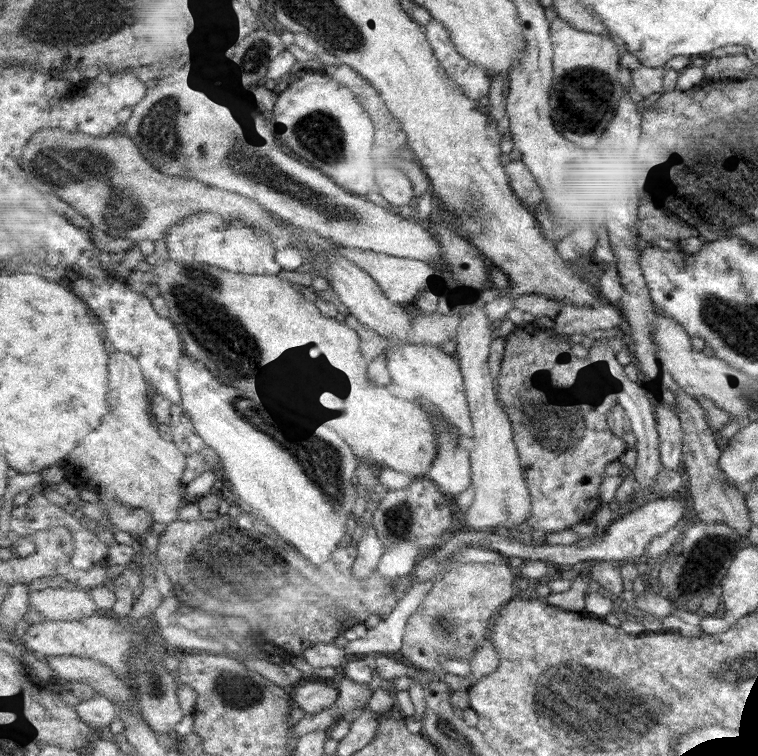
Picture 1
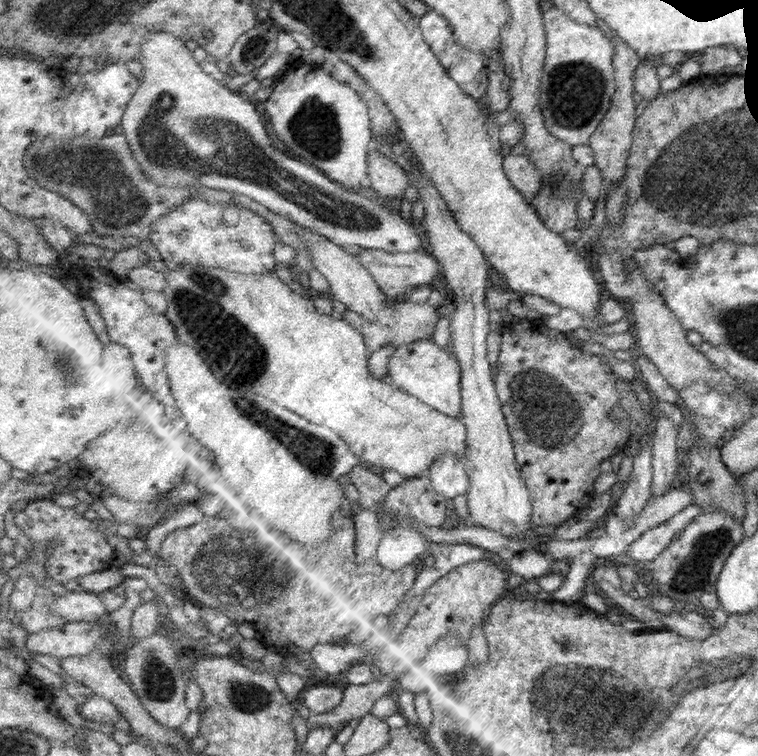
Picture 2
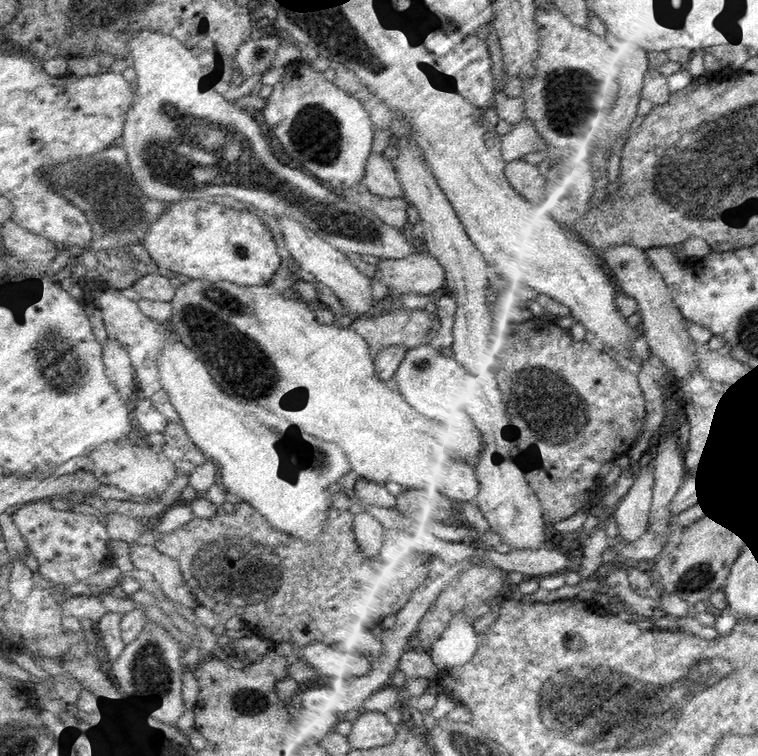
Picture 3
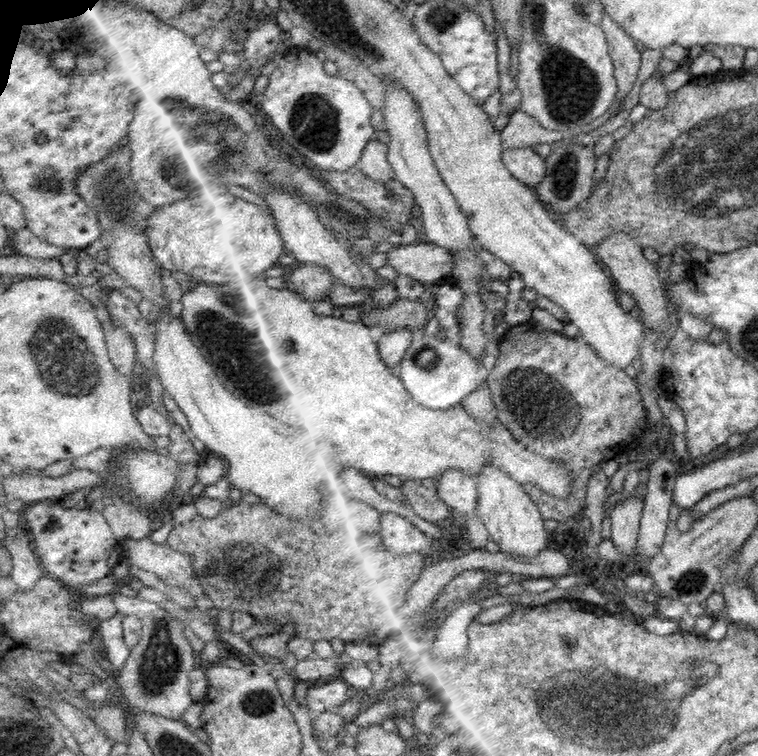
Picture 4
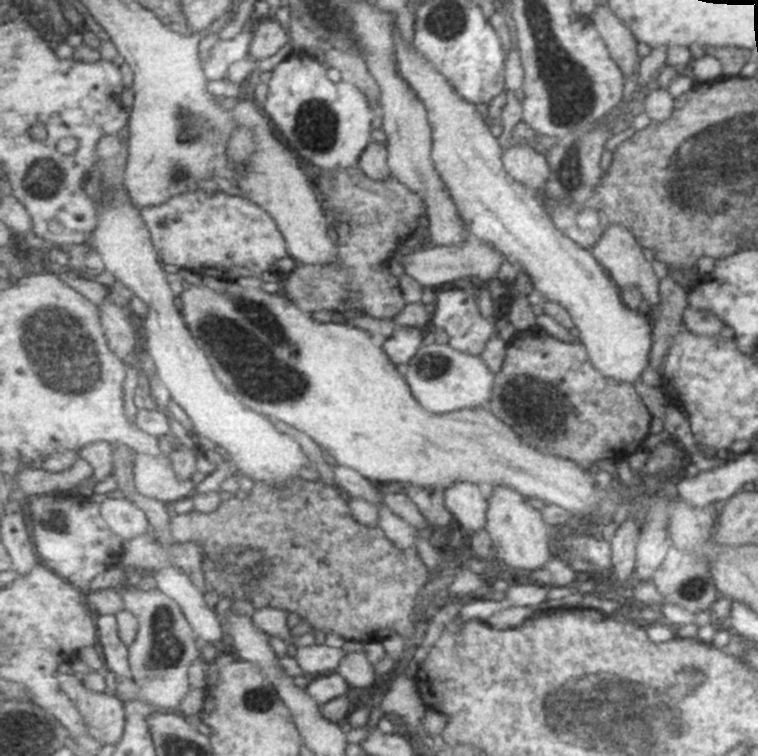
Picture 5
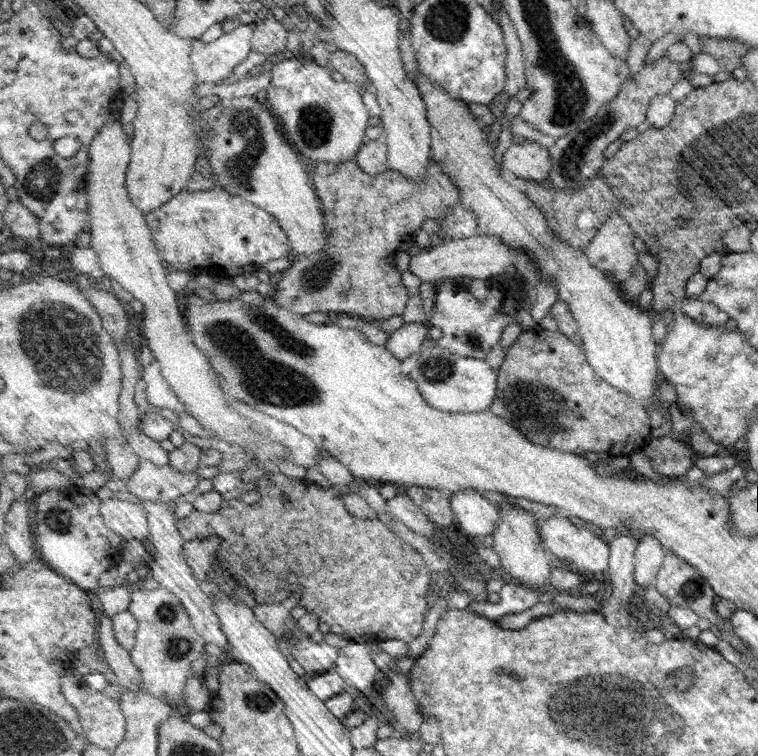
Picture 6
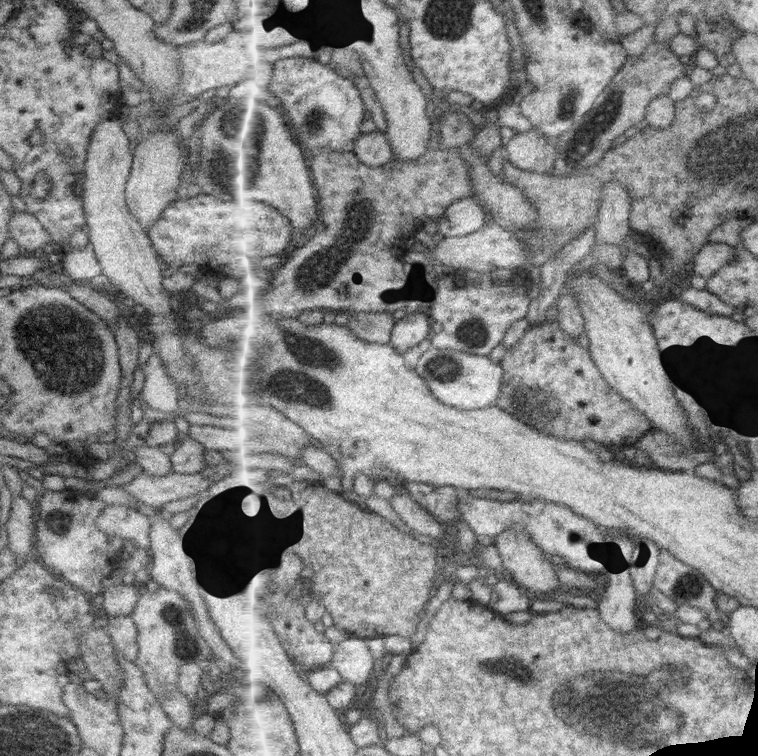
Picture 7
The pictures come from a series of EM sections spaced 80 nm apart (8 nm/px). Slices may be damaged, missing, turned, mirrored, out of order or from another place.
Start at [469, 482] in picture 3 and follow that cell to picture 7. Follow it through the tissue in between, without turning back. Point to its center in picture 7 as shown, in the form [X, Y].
[560, 532]

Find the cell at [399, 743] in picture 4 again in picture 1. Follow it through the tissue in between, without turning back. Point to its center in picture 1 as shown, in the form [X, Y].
[364, 728]

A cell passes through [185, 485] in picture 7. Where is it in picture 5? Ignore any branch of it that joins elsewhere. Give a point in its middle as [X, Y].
[155, 476]

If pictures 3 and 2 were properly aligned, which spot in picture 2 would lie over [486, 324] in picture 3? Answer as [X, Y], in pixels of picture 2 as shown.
[483, 315]

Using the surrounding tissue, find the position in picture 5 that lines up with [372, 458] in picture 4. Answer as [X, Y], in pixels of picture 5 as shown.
[375, 463]

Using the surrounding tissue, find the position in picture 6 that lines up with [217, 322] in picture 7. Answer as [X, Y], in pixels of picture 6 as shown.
[217, 317]

